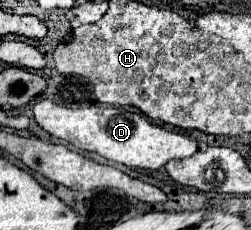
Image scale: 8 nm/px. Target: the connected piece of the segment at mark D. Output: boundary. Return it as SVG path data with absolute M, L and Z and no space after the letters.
M40 100L34 106L34 120L54 138L62 138L76 146L78 150L96 152L106 160L126 164L130 168L144 168L144 170L158 170L166 162L174 158L188 158L198 150L198 144L190 140L186 134L170 132L162 126L148 122L142 114L114 108L114 106L88 106L88 108L64 108L50 100Z

